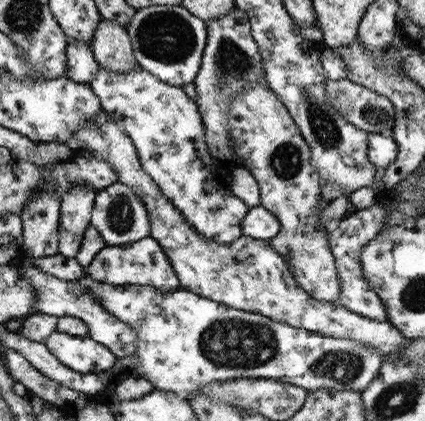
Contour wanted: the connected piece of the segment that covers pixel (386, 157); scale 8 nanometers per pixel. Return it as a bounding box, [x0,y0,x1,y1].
[368,133,398,189]

